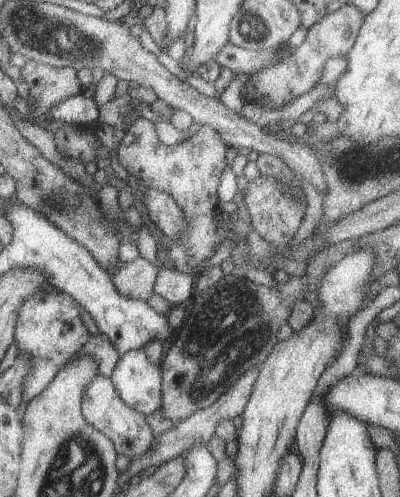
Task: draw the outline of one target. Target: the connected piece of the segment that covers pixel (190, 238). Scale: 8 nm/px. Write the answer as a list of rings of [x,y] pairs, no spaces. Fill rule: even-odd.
[[[141,117],[136,119],[119,137],[116,157],[131,176],[145,183],[146,188],[166,192],[178,204],[186,216],[189,230],[180,237],[167,238],[168,258],[177,272],[197,276],[202,272],[201,263],[212,257],[218,248],[218,224],[215,220],[219,199],[217,189],[220,176],[228,167],[225,151],[227,146],[220,142],[217,132],[210,129],[195,129],[185,142],[177,146],[160,143],[152,123]]]

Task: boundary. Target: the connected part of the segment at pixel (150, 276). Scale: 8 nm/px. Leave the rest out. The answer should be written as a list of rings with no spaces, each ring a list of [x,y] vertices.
[[[137,257],[109,270],[116,291],[123,296],[148,301],[153,296],[159,266]]]

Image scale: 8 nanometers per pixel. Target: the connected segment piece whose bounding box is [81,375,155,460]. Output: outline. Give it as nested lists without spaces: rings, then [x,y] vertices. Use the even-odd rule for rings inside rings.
[[[103,375],[93,377],[84,390],[81,412],[88,424],[104,434],[114,444],[118,456],[132,460],[142,457],[152,449],[155,435],[145,420],[146,417],[120,399],[109,377]]]

